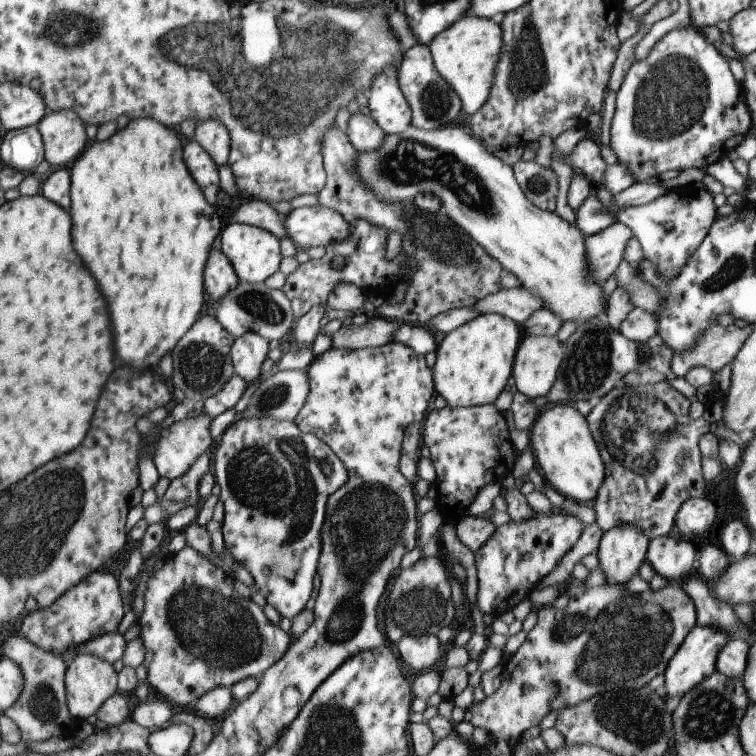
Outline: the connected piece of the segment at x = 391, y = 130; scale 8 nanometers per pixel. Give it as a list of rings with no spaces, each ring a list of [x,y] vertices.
[[[388,66],[382,74],[374,76],[367,99],[367,113],[386,135],[402,134],[411,125],[412,110],[400,90],[394,66]]]

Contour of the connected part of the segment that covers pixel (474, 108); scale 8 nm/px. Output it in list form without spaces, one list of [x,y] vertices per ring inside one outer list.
[[[464,15],[452,26],[445,28],[427,46],[430,49],[434,66],[440,76],[452,86],[452,90],[458,94],[462,102],[461,112],[473,115],[478,112],[488,100],[496,64],[500,60],[502,50],[502,29],[499,19],[476,18],[476,16]]]

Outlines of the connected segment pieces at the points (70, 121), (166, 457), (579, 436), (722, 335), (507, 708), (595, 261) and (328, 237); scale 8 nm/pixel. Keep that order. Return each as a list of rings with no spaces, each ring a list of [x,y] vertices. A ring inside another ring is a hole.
[[[74,110],[47,111],[37,124],[51,168],[64,168],[86,150],[86,125]]]
[[[200,414],[196,418],[186,418],[182,422],[172,424],[163,428],[156,436],[154,447],[154,462],[157,466],[160,477],[174,480],[183,474],[186,474],[190,467],[202,454],[209,452],[209,446],[212,446],[212,434],[210,434],[210,422],[212,418],[208,414]]]
[[[549,405],[529,430],[529,440],[536,454],[537,470],[548,486],[580,504],[595,500],[604,482],[606,468],[587,417],[582,416],[574,405]]]
[[[712,324],[698,338],[698,344],[686,352],[673,351],[671,370],[676,376],[686,376],[694,366],[704,366],[716,373],[734,360],[755,324],[740,328],[736,325]]]
[[[668,581],[663,589],[650,589],[641,593],[632,592],[625,586],[602,585],[596,586],[596,588],[588,588],[588,586],[584,586],[584,583],[580,583],[576,584],[576,586],[570,586],[566,594],[569,600],[566,608],[562,608],[562,610],[558,610],[558,608],[552,606],[537,608],[538,622],[536,626],[524,635],[525,641],[522,643],[522,646],[514,654],[510,655],[503,664],[502,684],[500,684],[500,688],[497,688],[493,695],[487,695],[483,701],[472,702],[465,711],[464,722],[470,722],[473,728],[485,730],[488,736],[495,736],[502,747],[508,742],[514,742],[514,740],[521,742],[522,734],[528,728],[538,726],[542,718],[549,712],[559,712],[564,708],[576,706],[576,704],[580,704],[580,702],[584,702],[584,700],[602,692],[616,690],[628,693],[642,689],[645,685],[648,685],[654,676],[665,672],[668,663],[676,652],[678,652],[678,648],[684,642],[688,632],[697,625],[697,612],[694,601],[691,599],[691,596],[688,596],[687,592],[684,592],[679,581]]]
[[[616,222],[584,240],[586,248],[586,274],[590,274],[596,282],[604,283],[620,266],[626,242],[632,240],[632,230],[622,222]]]
[[[322,205],[295,208],[284,217],[287,238],[298,250],[323,246],[346,240],[350,234],[348,221],[332,208]]]

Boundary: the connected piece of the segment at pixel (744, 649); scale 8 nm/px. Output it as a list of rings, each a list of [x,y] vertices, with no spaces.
[[[730,639],[718,654],[716,670],[724,676],[742,677],[748,666],[750,645],[746,640]]]

